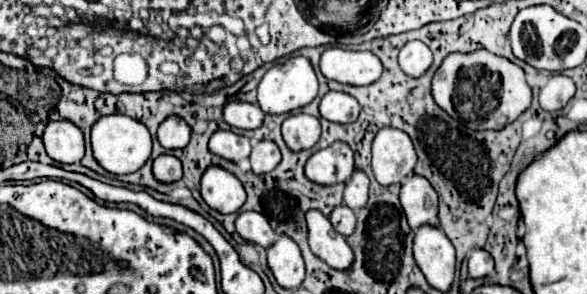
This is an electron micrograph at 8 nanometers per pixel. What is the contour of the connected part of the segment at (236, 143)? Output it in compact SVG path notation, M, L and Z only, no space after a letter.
M217 130L209 140L209 150L221 158L239 162L243 158L249 158L251 142L243 134L235 134L231 130Z

